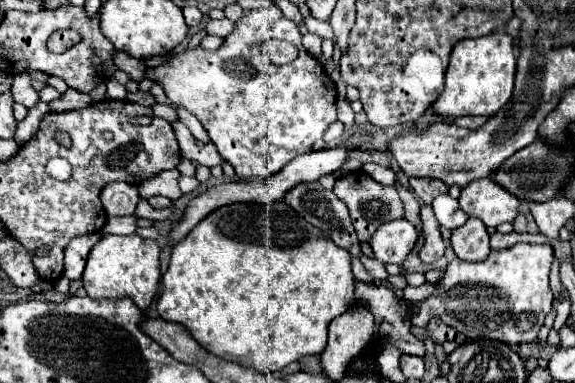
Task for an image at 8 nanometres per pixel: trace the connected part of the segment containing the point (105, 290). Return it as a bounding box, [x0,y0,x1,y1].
[81,234,159,310]

